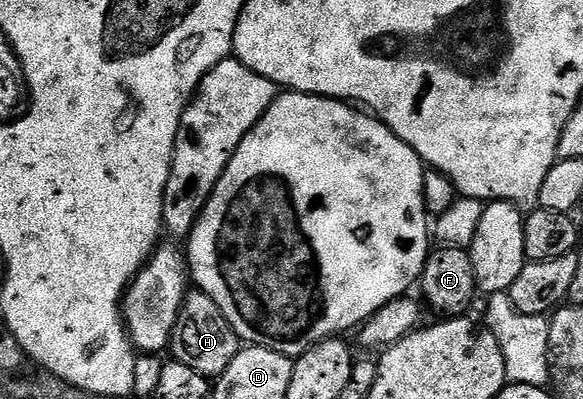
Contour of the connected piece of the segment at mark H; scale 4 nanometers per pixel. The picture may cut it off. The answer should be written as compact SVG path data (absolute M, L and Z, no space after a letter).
M200 291L186 292L185 302L173 332L172 360L187 363L187 367L199 371L199 375L216 379L220 377L223 371L227 371L231 359L235 359L235 355L242 347L241 338L237 336L231 323L227 323L223 311L219 311L219 307L215 303L215 299L211 299L211 295Z

